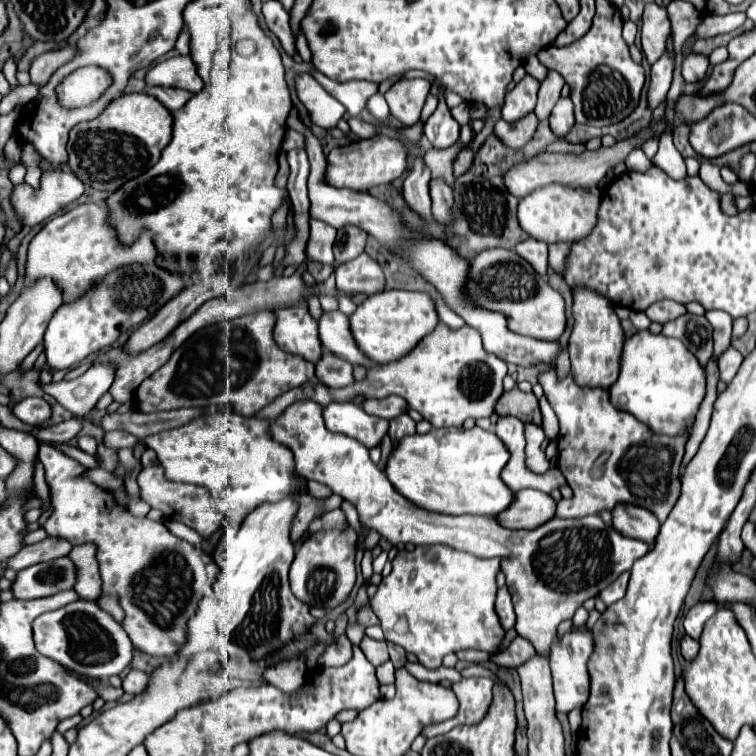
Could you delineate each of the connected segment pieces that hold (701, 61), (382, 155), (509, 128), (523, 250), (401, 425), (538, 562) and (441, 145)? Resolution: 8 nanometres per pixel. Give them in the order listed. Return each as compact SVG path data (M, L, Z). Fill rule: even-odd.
M691 53L685 57L683 61L683 77L687 83L695 83L695 81L701 81L707 73L707 67L709 67L709 59L705 55L699 55L699 53Z
M377 135L369 139L357 139L345 147L337 147L327 155L327 183L333 187L349 187L355 191L367 191L377 185L387 185L399 179L407 169L407 145L395 137Z
M531 111L529 115L521 117L515 123L507 123L505 119L499 119L495 123L495 131L493 133L499 135L499 139L503 139L503 143L507 143L509 147L519 149L519 147L523 147L531 139L535 129L537 129L537 117Z
M525 239L515 247L515 251L533 265L533 269L541 275L541 271L547 271L547 243L535 241L535 239Z
M399 415L389 421L389 437L393 443L397 443L405 435L415 433L415 421L409 415Z
M311 401L289 405L275 421L271 421L269 437L293 451L297 475L327 485L333 493L355 505L361 523L391 541L393 546L445 543L477 557L499 557L517 613L515 631L519 637L527 639L541 657L549 657L549 647L561 621L571 619L585 599L597 597L607 583L615 581L619 573L629 571L633 563L649 551L645 543L623 537L597 515L583 519L553 517L537 529L513 531L501 527L491 517L455 517L423 511L391 489L385 473L369 459L367 447L347 435L327 431L323 423L323 407Z
M440 91L437 95L438 105L435 113L425 121L423 133L429 143L437 149L447 149L457 143L459 139L459 123L451 117L447 107L445 95Z

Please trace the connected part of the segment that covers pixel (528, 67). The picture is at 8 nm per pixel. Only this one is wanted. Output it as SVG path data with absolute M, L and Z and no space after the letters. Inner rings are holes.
M531 55L531 57L527 57L525 59L525 63L523 63L523 67L525 67L525 71L529 73L529 75L535 75L535 79L543 79L543 75L547 73L547 69L539 63L539 59L535 57L535 55Z

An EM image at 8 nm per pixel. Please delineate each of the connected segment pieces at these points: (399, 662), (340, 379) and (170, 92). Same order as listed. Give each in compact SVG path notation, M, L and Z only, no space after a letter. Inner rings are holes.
M387 643L387 651L389 651L389 657L391 657L391 661L393 661L393 665L395 665L397 669L407 663L407 661L405 661L405 649L403 649L403 647L399 647L399 645L395 645L395 643Z
M323 351L321 359L315 361L315 377L327 387L347 387L353 383L353 365L341 357L337 357L331 351Z
M147 85L145 87L145 93L153 95L155 99L159 99L169 111L181 109L191 99L191 93L189 91L173 89L173 87L151 87L151 85Z

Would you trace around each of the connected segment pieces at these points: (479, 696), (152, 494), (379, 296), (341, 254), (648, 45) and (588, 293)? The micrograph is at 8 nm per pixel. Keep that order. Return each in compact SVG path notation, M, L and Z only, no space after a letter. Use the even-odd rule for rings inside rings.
M471 677L471 679L461 679L459 683L451 683L451 689L459 699L457 715L453 719L425 727L421 735L425 739L431 739L437 735L445 735L459 725L477 725L487 715L493 703L493 685L495 679L489 677Z
M153 465L153 467L143 469L139 473L137 481L139 481L143 501L147 501L153 509L159 509L165 515L165 519L185 523L187 527L195 529L201 537L209 537L221 527L221 515L219 515L219 511L215 511L215 503L211 503L211 497L207 495L207 489L203 489L199 485L169 481L165 477L161 465Z
M385 289L375 295L369 295L363 303L357 305L355 313L349 315L351 335L359 351L373 363L389 363L407 355L417 341L421 341L437 325L437 313L433 299L427 293L419 291L401 291Z
M345 227L343 231L337 231L337 239L333 245L333 253L335 253L335 263L347 263L351 259L355 259L357 255L363 253L365 249L365 231L359 231L357 227Z
M655 2L647 3L643 13L641 43L643 43L643 53L651 65L665 53L669 35L671 35L671 23L665 7L659 7Z
M571 287L573 293L573 331L569 337L571 371L579 385L607 389L619 377L619 353L625 343L613 303L589 287Z

